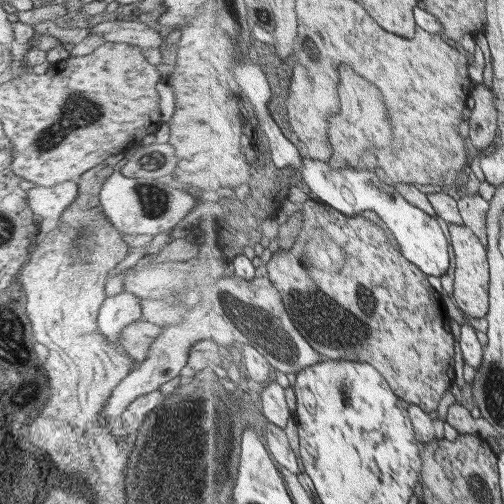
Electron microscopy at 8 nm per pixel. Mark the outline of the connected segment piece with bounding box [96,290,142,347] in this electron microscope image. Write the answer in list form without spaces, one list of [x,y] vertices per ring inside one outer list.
[[[120,291],[113,296],[105,296],[100,304],[96,323],[106,341],[120,347],[120,332],[126,324],[141,319],[139,298],[131,293]]]

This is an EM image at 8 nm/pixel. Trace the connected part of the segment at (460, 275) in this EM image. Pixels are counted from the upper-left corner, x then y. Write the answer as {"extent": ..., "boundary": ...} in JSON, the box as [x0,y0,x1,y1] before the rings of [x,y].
{"extent":[449,224,490,318],"boundary":[[[449,224],[451,244],[455,258],[454,289],[452,299],[466,316],[486,318],[490,311],[490,264],[488,261],[488,248],[481,244],[478,236],[465,224]]]}

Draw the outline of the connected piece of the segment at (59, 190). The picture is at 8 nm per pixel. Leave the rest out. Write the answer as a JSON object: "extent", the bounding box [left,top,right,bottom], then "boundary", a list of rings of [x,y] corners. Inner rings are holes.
{"extent":[25,181,77,220],"boundary":[[[71,181],[50,187],[35,185],[25,193],[28,207],[34,212],[37,220],[44,218],[56,220],[57,216],[71,204],[77,191],[76,182]]]}

